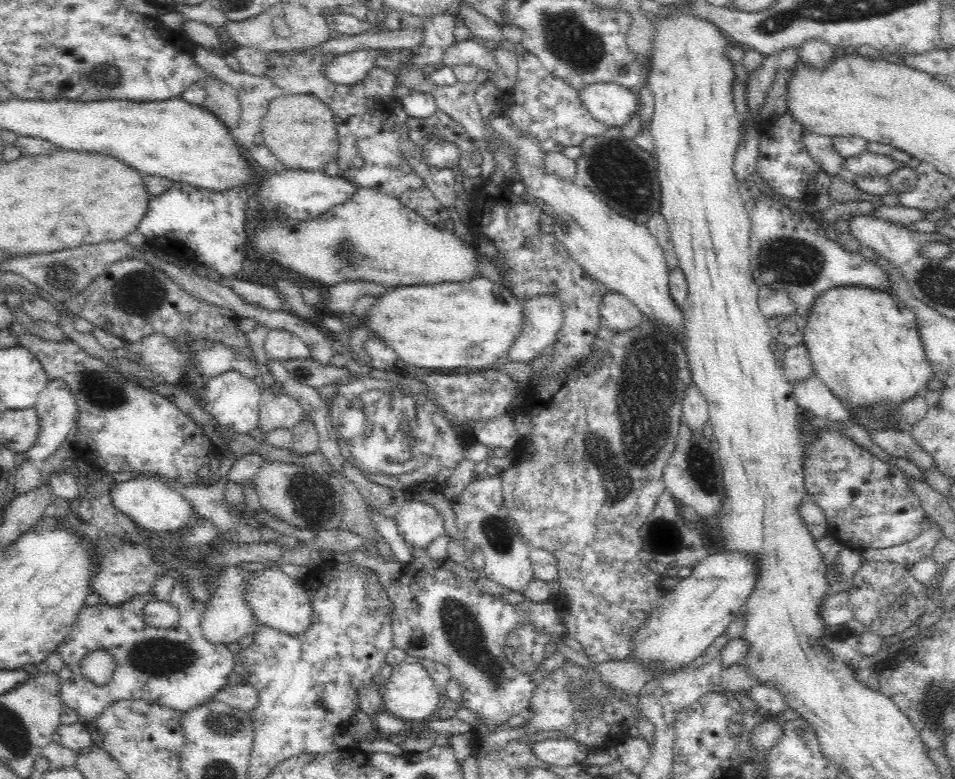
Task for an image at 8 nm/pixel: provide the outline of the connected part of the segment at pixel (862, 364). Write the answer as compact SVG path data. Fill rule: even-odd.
M858 286L830 288L816 300L810 311L803 330L803 343L809 352L813 375L820 378L836 398L858 409L892 403L899 405L921 394L935 377L932 363L925 355L917 316L907 305L895 299L891 292Z

